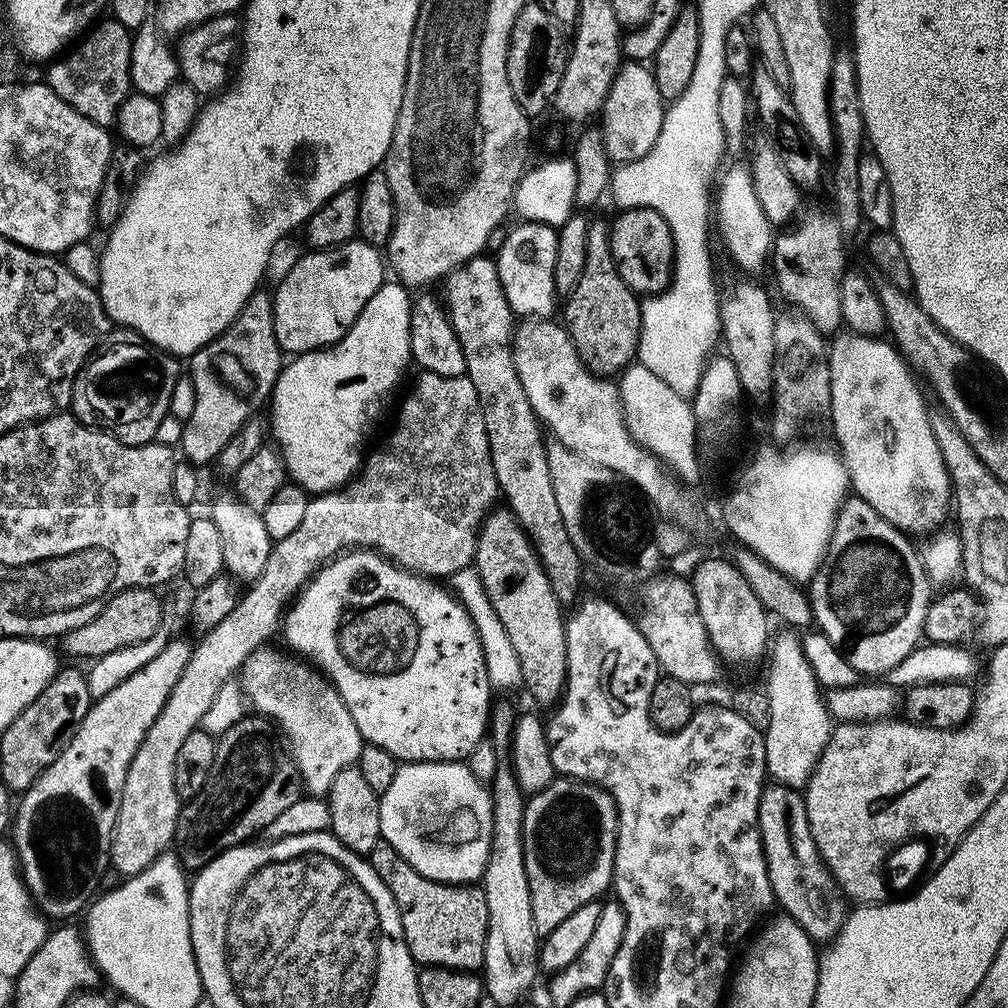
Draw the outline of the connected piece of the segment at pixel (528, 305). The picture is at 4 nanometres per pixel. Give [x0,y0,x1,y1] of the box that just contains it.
[494,222,560,318]

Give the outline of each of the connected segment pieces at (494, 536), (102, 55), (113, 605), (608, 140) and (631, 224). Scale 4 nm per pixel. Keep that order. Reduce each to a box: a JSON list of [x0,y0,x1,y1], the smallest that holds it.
[[474,507,568,706],[46,19,133,126],[63,588,165,660],[602,62,666,165],[610,208,676,298]]

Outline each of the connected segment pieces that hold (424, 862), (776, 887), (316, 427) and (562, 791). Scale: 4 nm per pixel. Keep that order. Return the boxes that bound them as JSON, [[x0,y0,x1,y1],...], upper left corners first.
[[380,762,492,884],[758,783,850,946],[270,282,412,494],[524,778,618,938]]

